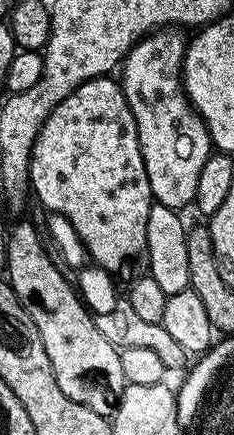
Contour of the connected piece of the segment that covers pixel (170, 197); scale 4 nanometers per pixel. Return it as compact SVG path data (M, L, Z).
M173 28L154 30L138 40L129 49L123 65L119 70L119 84L125 89L127 104L135 116L135 124L139 132L139 148L143 152L143 160L147 168L147 180L151 184L153 201L158 206L166 206L178 212L184 206L192 207L195 203L195 188L199 188L199 172L203 172L203 164L207 164L211 153L209 130L205 121L199 117L185 95L185 83L181 76L181 65L185 63L186 39L180 38Z

